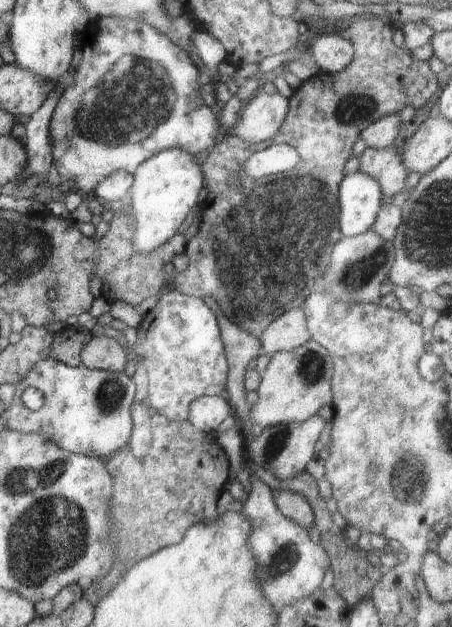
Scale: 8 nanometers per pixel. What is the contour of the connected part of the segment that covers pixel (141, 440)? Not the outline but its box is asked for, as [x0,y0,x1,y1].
[129,402,152,458]

